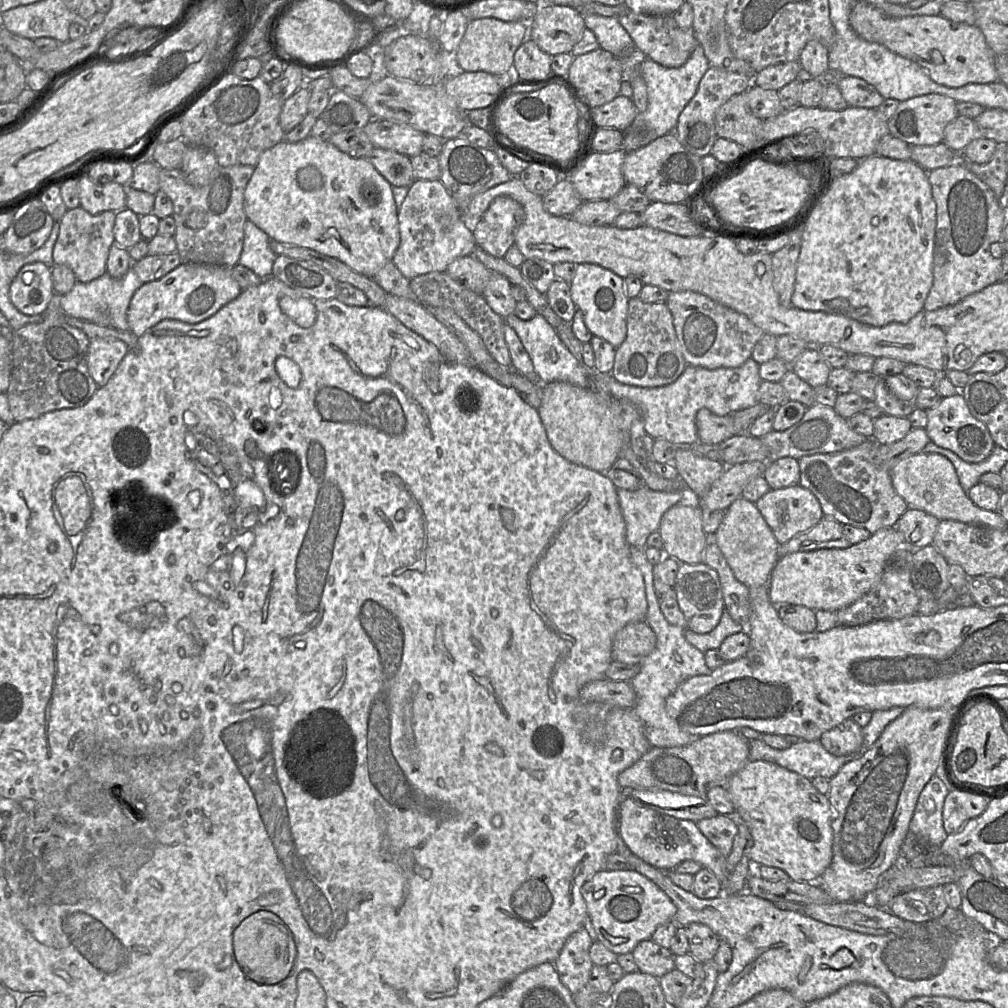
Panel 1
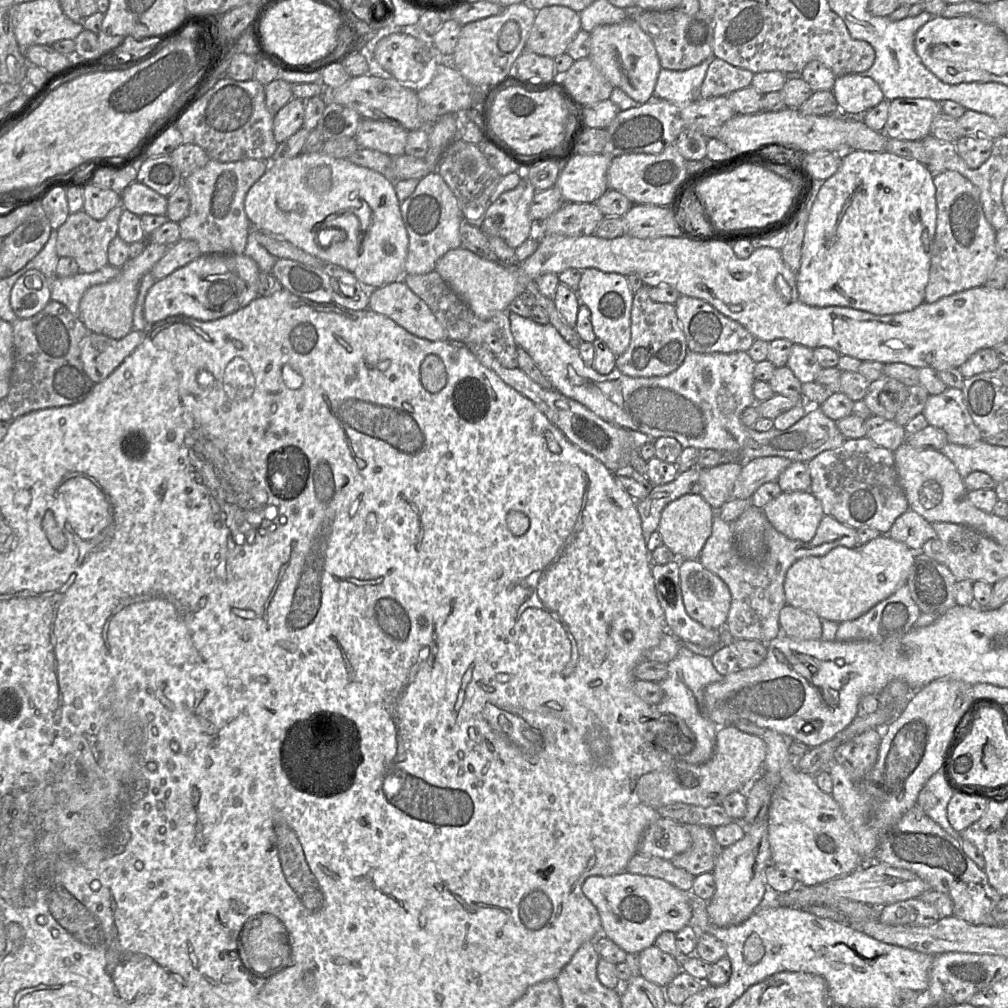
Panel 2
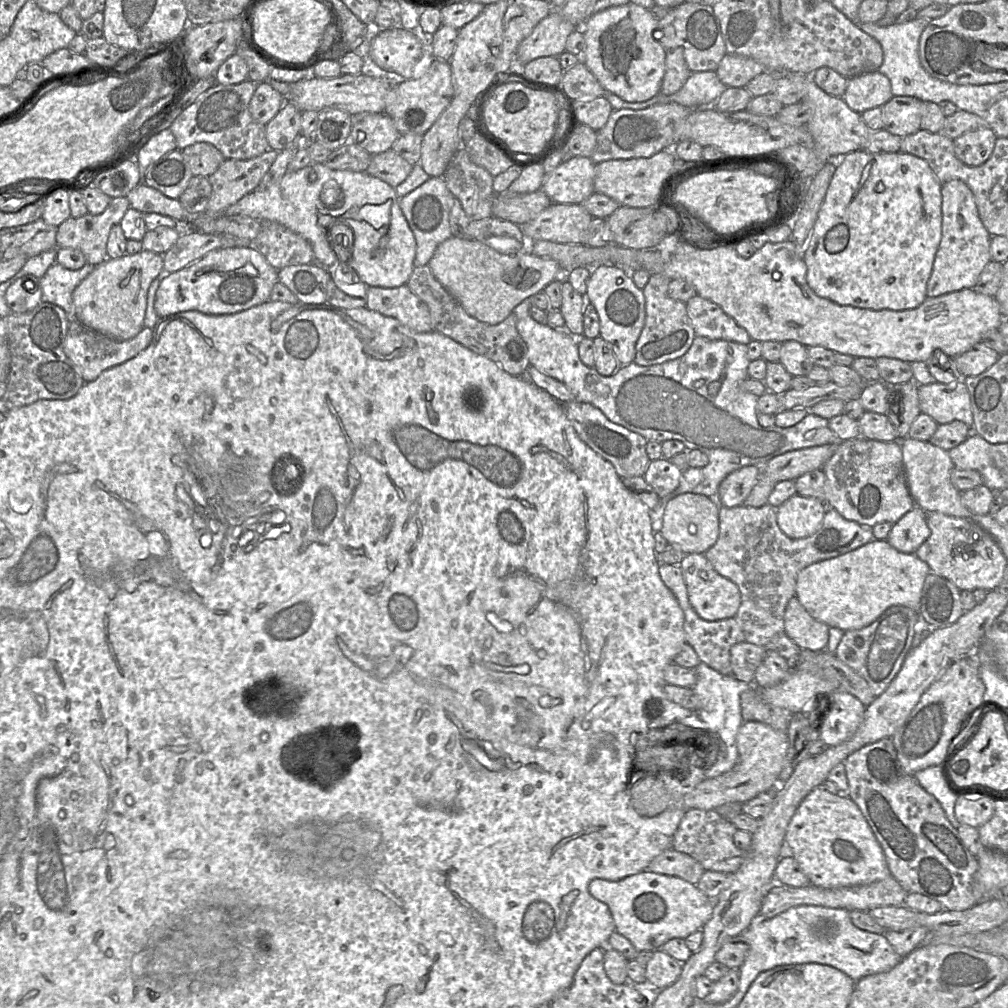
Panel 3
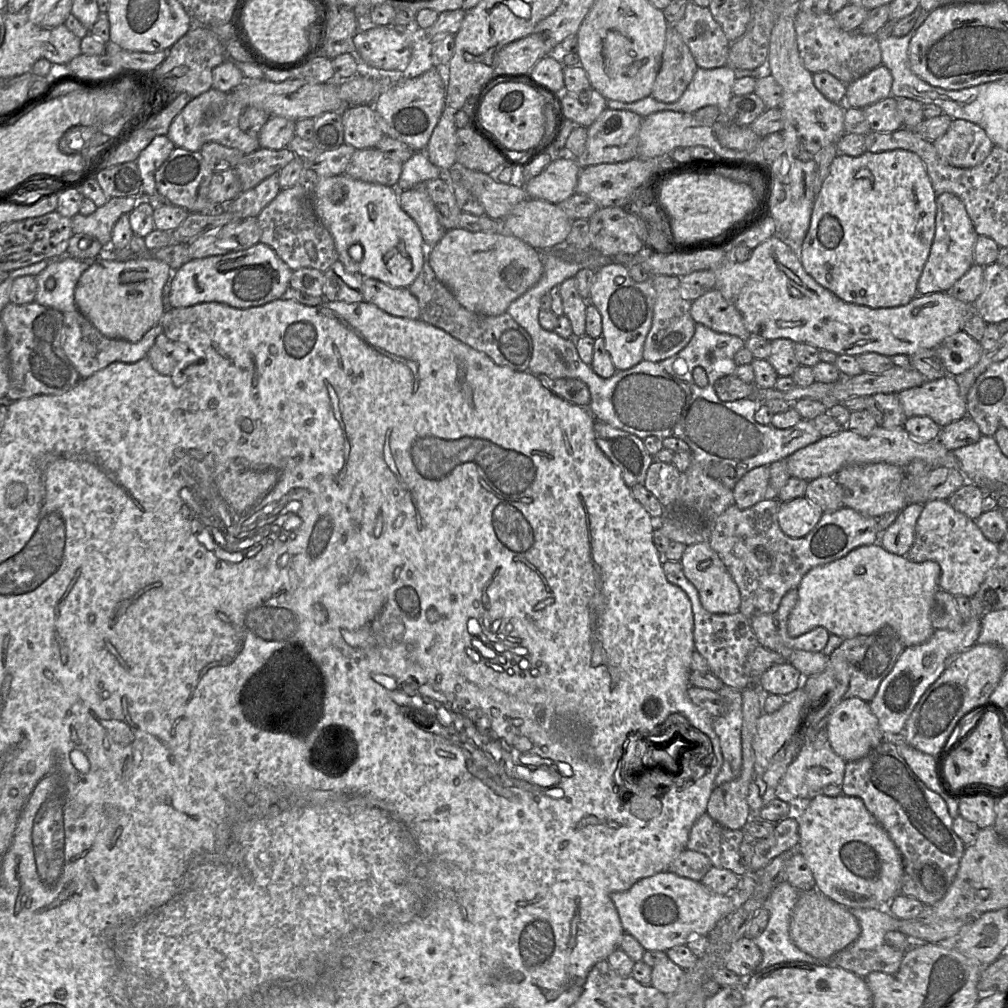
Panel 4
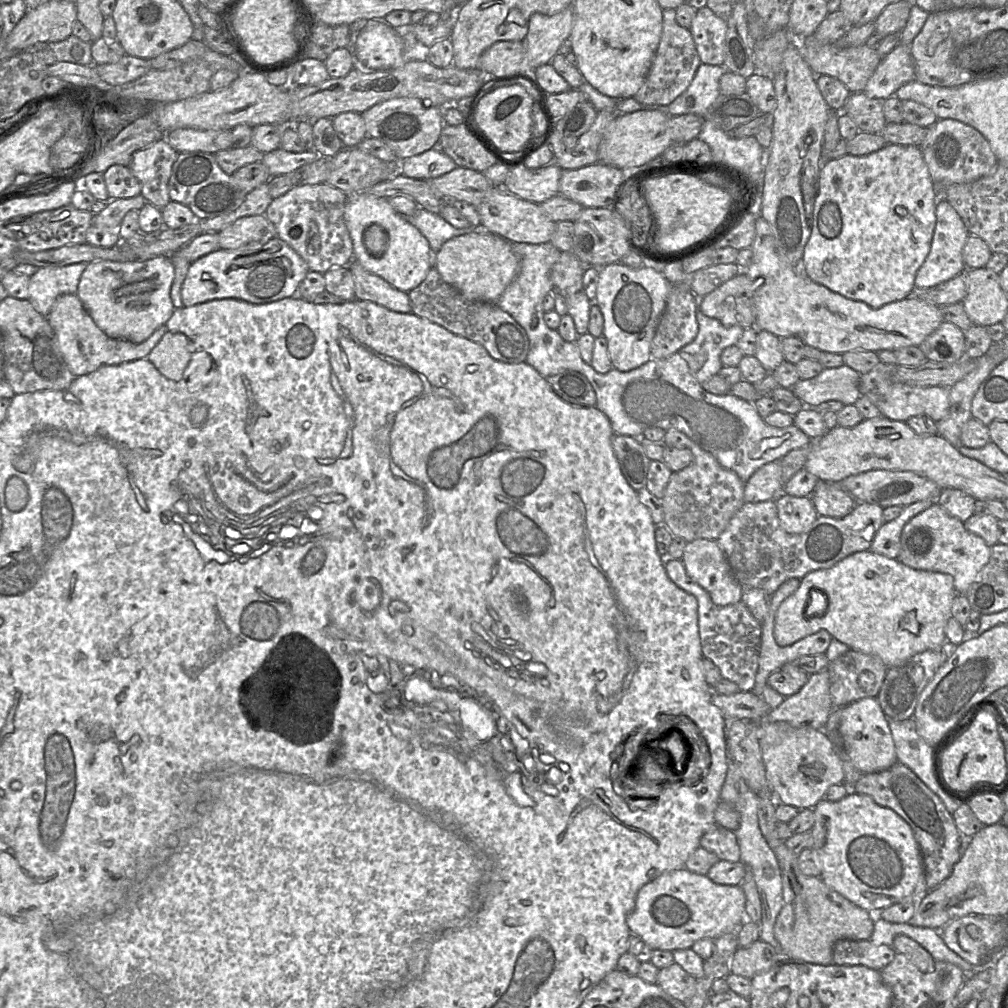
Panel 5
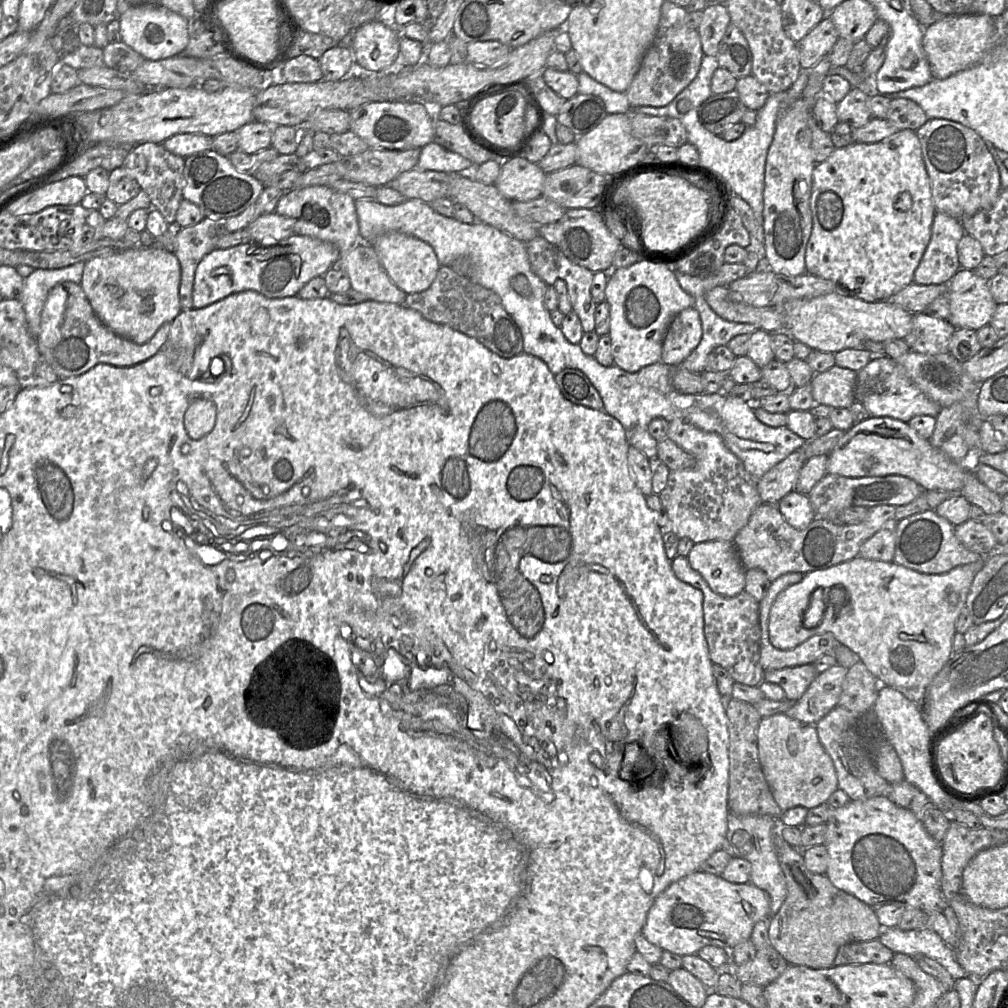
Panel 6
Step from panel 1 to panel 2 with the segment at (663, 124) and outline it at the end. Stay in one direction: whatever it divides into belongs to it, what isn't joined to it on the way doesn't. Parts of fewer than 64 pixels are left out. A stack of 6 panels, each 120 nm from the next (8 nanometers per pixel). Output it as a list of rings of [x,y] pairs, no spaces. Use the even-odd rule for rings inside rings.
[[[710,56],[699,65],[683,71],[662,68],[654,88],[654,97],[674,104],[691,103],[698,99],[707,69],[714,58]]]

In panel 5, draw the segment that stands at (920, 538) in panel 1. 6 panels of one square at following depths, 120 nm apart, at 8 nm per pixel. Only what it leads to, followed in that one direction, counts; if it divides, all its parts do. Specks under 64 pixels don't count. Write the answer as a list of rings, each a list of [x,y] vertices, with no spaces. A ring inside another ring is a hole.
[[[927,499],[905,506],[897,518],[883,523],[873,539],[870,550],[888,558],[896,559],[901,550],[900,539],[904,526],[911,518],[929,508],[934,502],[935,499]]]

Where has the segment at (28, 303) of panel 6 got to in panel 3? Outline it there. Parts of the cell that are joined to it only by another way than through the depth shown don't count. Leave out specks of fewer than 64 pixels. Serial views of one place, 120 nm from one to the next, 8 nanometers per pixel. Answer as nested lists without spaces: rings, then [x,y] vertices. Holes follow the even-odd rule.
[[[54,263],[46,274],[40,278],[42,302],[49,302],[61,307],[69,319],[75,319],[75,309],[72,294],[75,288],[84,280],[95,266],[86,263],[79,270],[69,270]]]

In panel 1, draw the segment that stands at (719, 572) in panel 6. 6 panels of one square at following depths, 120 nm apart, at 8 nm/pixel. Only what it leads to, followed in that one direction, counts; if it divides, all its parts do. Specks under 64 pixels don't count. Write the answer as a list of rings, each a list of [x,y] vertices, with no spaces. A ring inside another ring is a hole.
[[[704,563],[680,564],[676,576],[676,593],[679,608],[687,622],[686,630],[705,634],[718,625],[725,606],[719,576],[714,569]]]

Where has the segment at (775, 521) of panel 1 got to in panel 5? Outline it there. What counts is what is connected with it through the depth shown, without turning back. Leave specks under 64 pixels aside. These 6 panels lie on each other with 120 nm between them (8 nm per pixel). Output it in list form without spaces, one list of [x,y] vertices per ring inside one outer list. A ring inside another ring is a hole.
[[[781,493],[775,500],[780,525],[790,534],[806,532],[819,516],[810,497]]]

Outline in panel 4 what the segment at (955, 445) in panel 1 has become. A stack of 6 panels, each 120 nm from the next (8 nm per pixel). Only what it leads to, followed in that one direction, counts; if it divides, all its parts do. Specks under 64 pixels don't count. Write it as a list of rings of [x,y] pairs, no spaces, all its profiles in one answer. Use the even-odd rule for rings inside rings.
[[[945,375],[939,379],[927,380],[922,385],[903,390],[898,398],[907,418],[913,416],[930,417],[941,428],[967,415],[967,401],[962,394],[957,380]]]

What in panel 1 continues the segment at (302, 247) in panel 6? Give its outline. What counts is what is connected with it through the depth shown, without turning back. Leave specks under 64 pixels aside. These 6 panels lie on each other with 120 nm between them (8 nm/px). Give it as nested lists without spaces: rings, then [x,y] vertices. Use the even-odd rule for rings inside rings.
[[[182,263],[162,278],[143,283],[134,293],[128,310],[129,330],[137,337],[162,320],[196,324],[214,315],[239,296],[242,289],[231,275],[231,267]]]

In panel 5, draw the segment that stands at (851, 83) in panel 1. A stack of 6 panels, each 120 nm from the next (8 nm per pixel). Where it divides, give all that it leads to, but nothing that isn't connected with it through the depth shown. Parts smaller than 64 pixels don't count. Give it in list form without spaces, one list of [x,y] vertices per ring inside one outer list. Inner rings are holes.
[[[899,43],[882,57],[863,92],[870,98],[886,99],[913,80],[915,70],[910,46]]]

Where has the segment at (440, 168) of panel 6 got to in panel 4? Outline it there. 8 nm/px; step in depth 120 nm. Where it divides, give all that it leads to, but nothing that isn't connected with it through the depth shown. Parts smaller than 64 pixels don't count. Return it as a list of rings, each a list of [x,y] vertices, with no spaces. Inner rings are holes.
[[[415,152],[409,160],[403,163],[396,189],[398,191],[408,190],[442,175],[444,175],[443,172],[431,163],[425,152]]]

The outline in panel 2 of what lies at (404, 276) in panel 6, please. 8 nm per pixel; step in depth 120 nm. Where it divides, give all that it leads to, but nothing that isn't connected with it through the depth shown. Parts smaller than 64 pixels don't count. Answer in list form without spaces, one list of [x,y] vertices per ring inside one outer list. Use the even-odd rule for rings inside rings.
[[[322,152],[309,154],[301,153],[293,158],[270,162],[270,165],[265,174],[252,185],[252,187],[246,194],[244,201],[244,210],[253,227],[261,228],[278,235],[279,237],[283,238],[284,240],[288,241],[304,252],[322,260],[328,266],[342,267],[343,269],[351,272],[363,286],[380,288],[384,285],[396,282],[402,278],[404,274],[405,260],[408,253],[409,238],[402,219],[400,211],[401,203],[397,198],[394,189],[394,183],[395,182],[391,182],[387,178],[385,178],[384,175],[372,169],[358,166],[350,162],[346,158],[333,158]],[[135,181],[120,195],[123,208],[135,215],[166,215],[167,198],[144,184]],[[331,228],[334,228],[333,231],[341,230],[346,232],[344,240],[340,240],[341,233],[328,234]],[[333,237],[333,241],[328,246],[322,246],[323,244],[327,243],[330,238]]]

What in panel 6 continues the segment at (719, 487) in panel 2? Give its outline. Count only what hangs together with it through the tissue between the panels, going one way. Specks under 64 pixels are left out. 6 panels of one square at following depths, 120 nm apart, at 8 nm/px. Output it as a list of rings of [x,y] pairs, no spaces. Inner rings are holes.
[[[803,446],[766,472],[757,480],[761,501],[777,504],[788,493],[795,491],[800,470],[806,461]]]

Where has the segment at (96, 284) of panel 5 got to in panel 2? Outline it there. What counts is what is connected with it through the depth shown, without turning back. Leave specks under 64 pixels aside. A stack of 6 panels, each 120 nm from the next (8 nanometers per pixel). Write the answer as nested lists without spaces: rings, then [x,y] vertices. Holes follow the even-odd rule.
[[[146,241],[143,252],[136,258],[128,259],[116,278],[92,286],[85,291],[80,301],[78,317],[88,332],[102,334],[113,339],[121,339],[133,330],[133,311],[141,280],[165,255],[168,248],[167,245]]]

